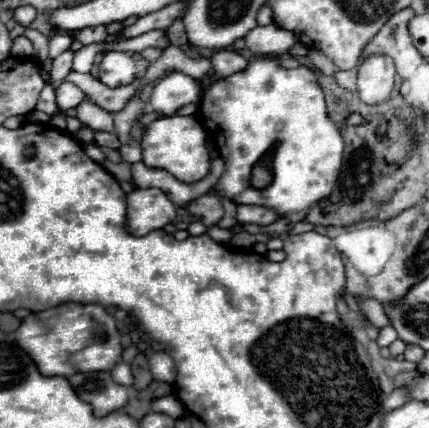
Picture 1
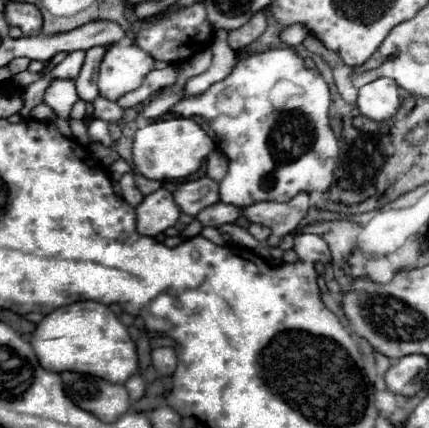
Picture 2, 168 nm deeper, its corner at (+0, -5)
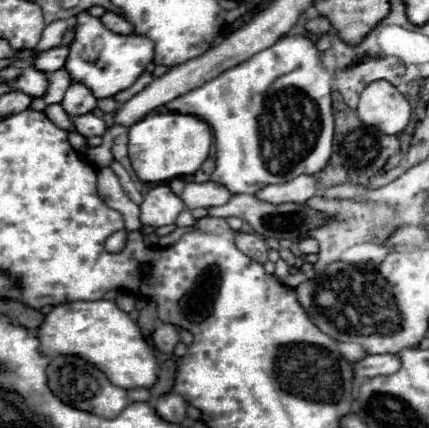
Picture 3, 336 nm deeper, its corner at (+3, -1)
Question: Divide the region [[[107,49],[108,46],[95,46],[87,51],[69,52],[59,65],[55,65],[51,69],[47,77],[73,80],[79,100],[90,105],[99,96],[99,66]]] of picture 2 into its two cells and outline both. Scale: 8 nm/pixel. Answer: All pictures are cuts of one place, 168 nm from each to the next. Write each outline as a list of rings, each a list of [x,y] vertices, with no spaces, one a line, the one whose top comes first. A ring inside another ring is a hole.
[[[95,46],[85,51],[85,60],[80,73],[73,79],[79,100],[89,105],[96,97],[98,91],[98,72],[101,60],[105,56],[108,46]]]
[[[73,51],[67,53],[67,57],[55,65],[51,72],[47,75],[50,79],[73,80],[81,71],[85,60],[85,51]]]

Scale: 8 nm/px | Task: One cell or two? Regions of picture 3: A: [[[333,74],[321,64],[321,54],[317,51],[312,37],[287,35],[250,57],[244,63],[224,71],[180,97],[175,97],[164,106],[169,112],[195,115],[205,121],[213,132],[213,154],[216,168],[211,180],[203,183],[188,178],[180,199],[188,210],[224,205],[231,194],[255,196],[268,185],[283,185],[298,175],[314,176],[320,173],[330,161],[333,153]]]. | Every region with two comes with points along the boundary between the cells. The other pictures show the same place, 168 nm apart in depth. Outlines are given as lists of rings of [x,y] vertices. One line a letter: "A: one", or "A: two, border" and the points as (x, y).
A: two, border (211, 180), (213, 179), (218, 182), (231, 193)

